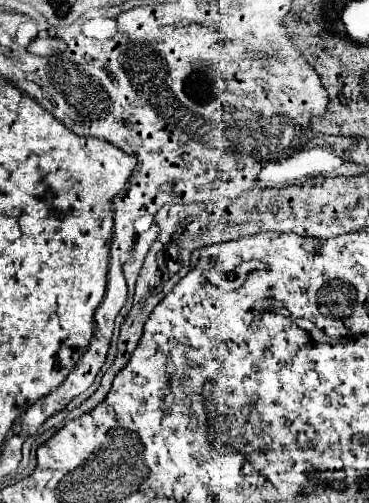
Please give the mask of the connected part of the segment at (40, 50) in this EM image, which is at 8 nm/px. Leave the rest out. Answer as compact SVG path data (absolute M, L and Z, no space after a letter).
M37 37L29 43L27 49L35 55L53 55L53 53L65 51L67 45L65 45L65 41L61 41L57 37Z

